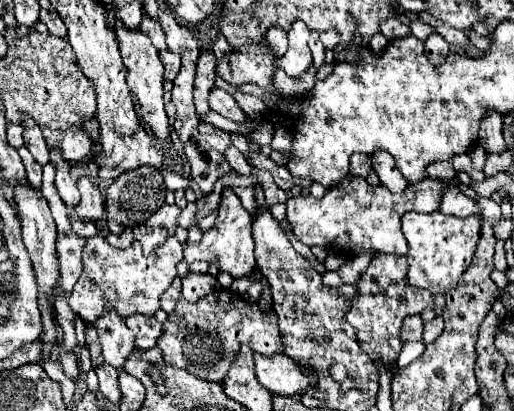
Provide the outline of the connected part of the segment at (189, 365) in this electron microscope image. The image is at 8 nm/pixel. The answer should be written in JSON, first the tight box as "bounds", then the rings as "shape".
{"bounds":[157,287,283,383],"shape":[[[217,287],[197,303],[187,303],[179,297],[175,311],[169,313],[163,323],[157,345],[163,351],[167,365],[185,369],[199,379],[221,383],[241,345],[249,345],[263,355],[273,355],[283,351],[279,337],[277,315],[273,311],[263,313],[255,303],[245,303],[237,293],[231,293],[231,289]]]}

